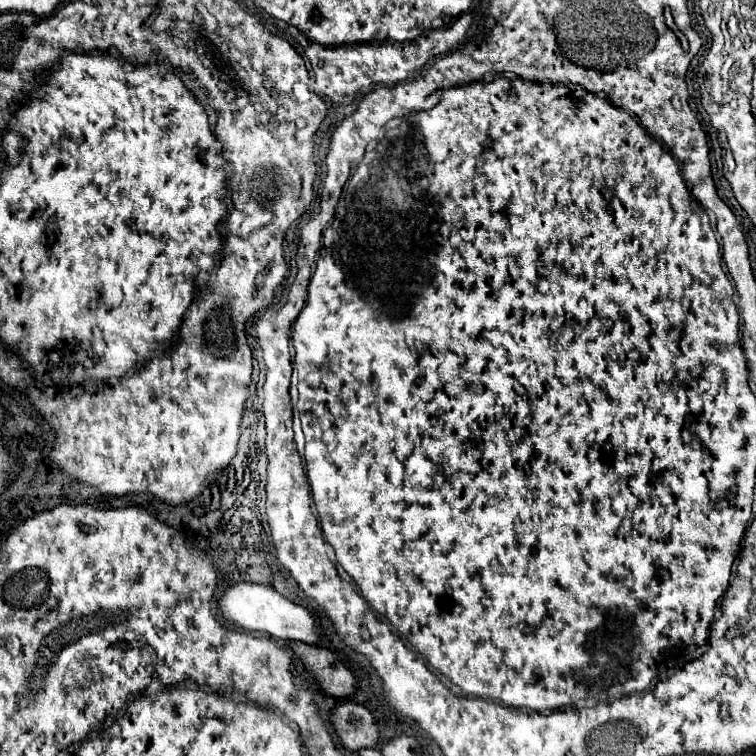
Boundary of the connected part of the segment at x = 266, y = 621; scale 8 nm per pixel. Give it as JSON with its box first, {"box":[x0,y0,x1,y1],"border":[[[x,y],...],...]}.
{"box":[218,582,320,644],"border":[[[248,582],[232,584],[224,592],[224,596],[220,598],[218,604],[220,604],[220,610],[226,620],[230,620],[232,624],[236,624],[248,632],[268,632],[272,638],[294,640],[294,642],[304,642],[304,644],[320,642],[312,614],[308,614],[306,608],[290,602],[288,598],[284,598],[270,586],[248,584]]]}

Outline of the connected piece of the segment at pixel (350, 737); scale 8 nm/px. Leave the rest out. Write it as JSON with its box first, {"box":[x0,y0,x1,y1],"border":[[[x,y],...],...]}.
{"box":[332,702,380,752],"border":[[[344,702],[332,712],[332,724],[342,744],[358,752],[362,748],[376,748],[380,740],[376,718],[368,708],[356,702]]]}

